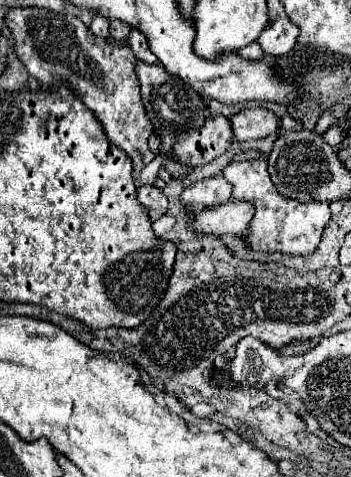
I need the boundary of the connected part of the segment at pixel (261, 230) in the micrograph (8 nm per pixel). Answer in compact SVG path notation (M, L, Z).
M253 160L253 162L231 162L223 170L225 178L233 186L233 200L245 200L255 206L255 214L243 232L243 240L253 252L281 252L289 256L301 256L315 252L323 228L327 226L331 212L327 202L309 202L299 204L291 202L289 198L279 198L275 194L275 186L271 186L271 178L267 172L265 160Z

